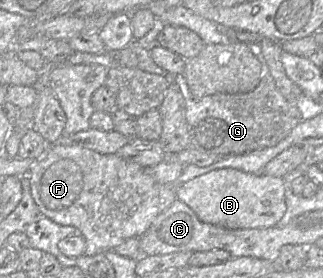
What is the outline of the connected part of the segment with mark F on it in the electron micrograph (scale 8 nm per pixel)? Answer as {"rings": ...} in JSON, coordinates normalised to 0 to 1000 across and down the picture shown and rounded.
{"rings":[[[207,514],[155,522],[87,633],[96,701],[121,755],[183,809],[238,820],[266,867],[269,921],[347,899],[396,856],[437,853],[474,791],[548,716],[536,662],[486,655],[430,590],[359,554],[313,554]]]}

